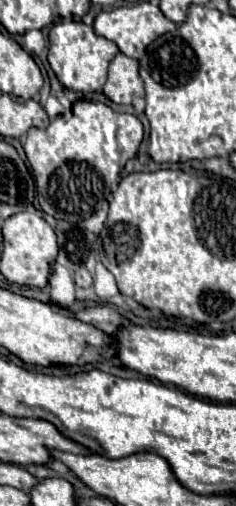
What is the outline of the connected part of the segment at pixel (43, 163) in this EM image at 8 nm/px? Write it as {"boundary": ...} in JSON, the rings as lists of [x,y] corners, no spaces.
{"boundary":[[[76,101],[72,117],[56,117],[46,129],[30,129],[24,137],[24,151],[36,179],[42,211],[54,219],[80,223],[96,213],[108,199],[120,171],[132,159],[142,141],[142,123],[134,115],[114,113],[98,101]]]}

